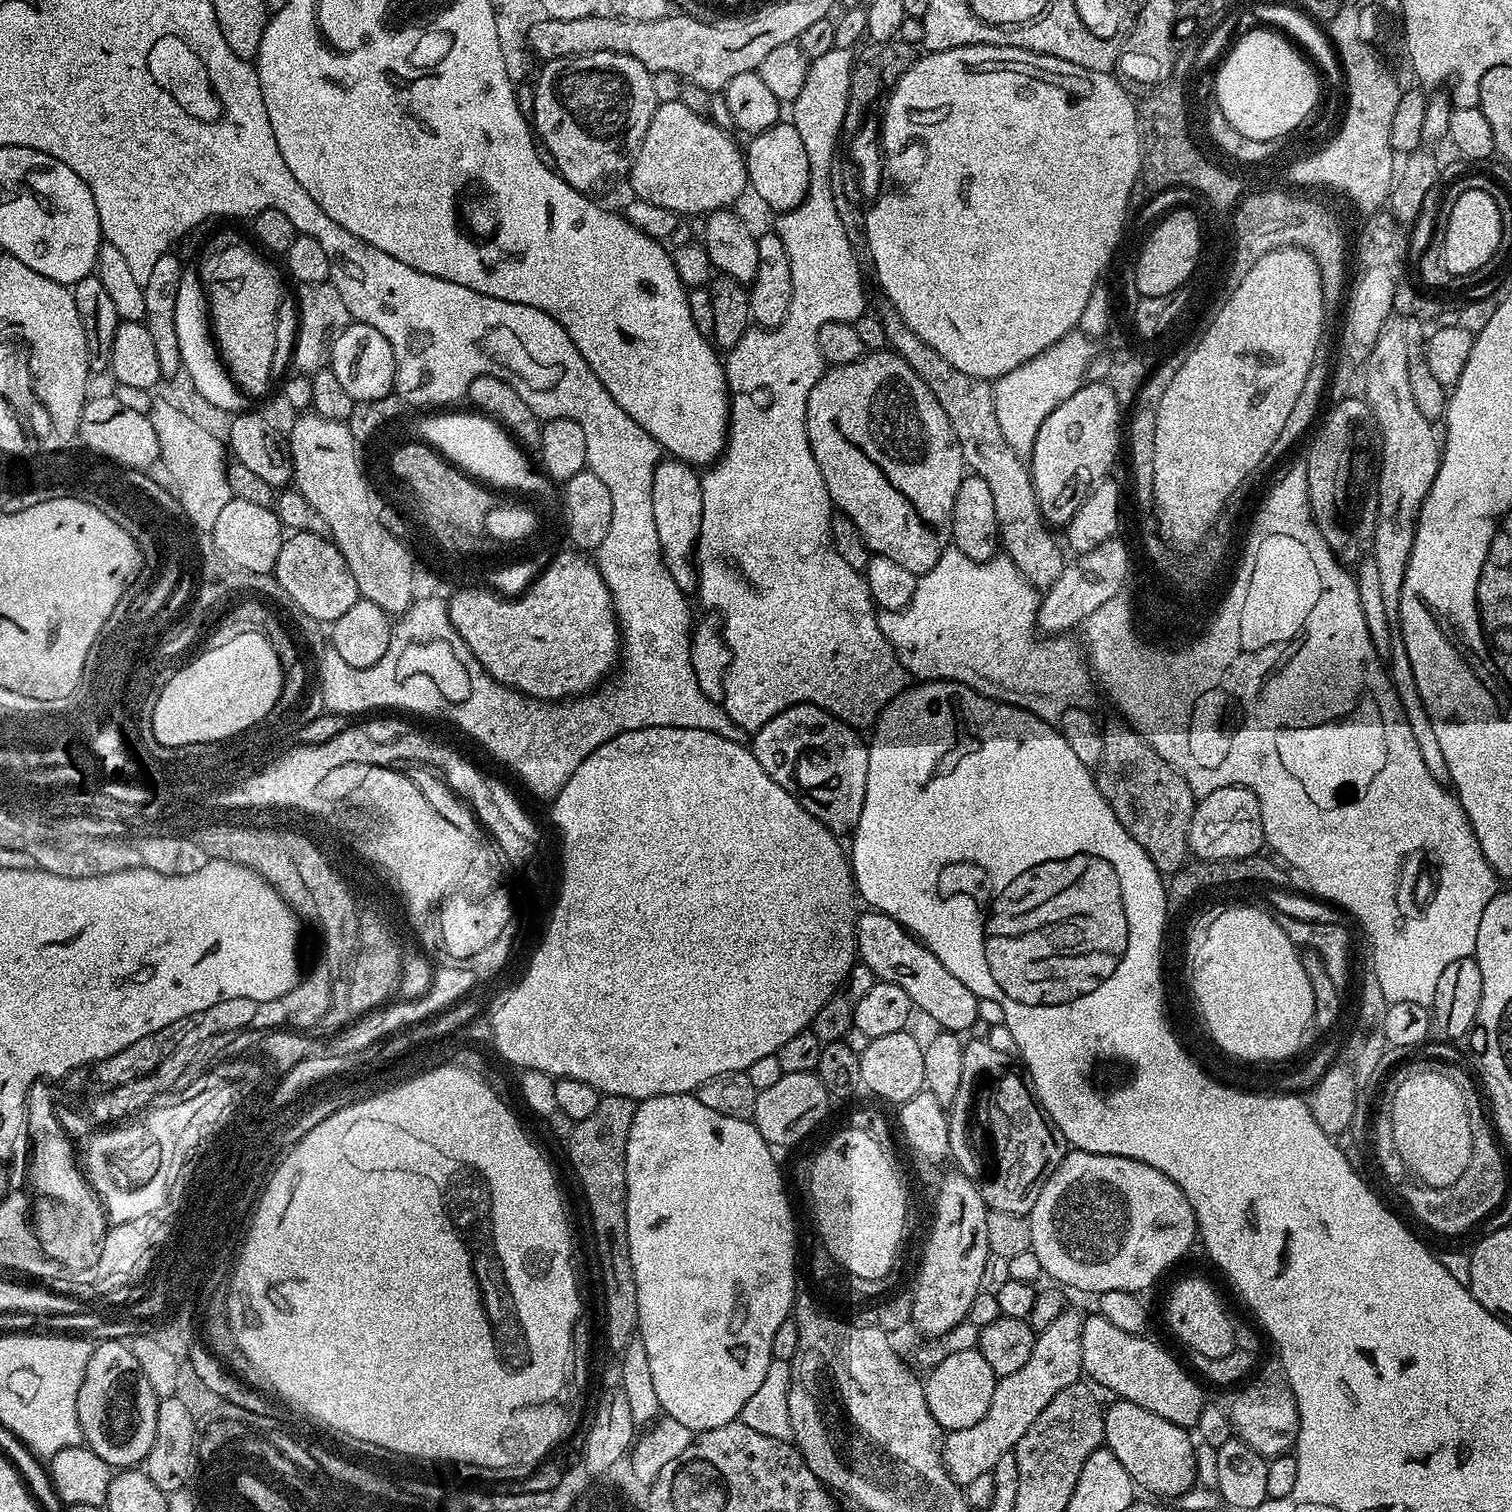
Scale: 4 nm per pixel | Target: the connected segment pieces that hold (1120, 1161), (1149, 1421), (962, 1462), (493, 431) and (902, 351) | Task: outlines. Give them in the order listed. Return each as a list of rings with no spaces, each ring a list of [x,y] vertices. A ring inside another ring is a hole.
[[[1079,1150],[1065,1151],[1062,1162],[1046,1178],[1042,1186],[1042,1194],[1038,1194],[1038,1202],[1034,1202],[1032,1211],[1028,1213],[1028,1225],[1032,1235],[1032,1252],[1038,1254],[1038,1262],[1044,1267],[1044,1276],[1053,1276],[1057,1285],[1065,1289],[1077,1288],[1080,1292],[1093,1292],[1099,1294],[1110,1290],[1122,1290],[1123,1292],[1143,1293],[1143,1288],[1148,1288],[1175,1260],[1180,1260],[1195,1245],[1198,1240],[1198,1229],[1196,1227],[1196,1215],[1182,1190],[1173,1180],[1166,1178],[1162,1170],[1154,1170],[1146,1162],[1138,1162],[1134,1158],[1125,1156],[1111,1156],[1110,1154],[1098,1154],[1097,1152],[1081,1152]]]
[[[1118,1398],[1112,1403],[1114,1404],[1110,1408],[1108,1406],[1104,1412],[1104,1444],[1112,1451],[1114,1458],[1118,1458],[1122,1466],[1126,1466],[1126,1474],[1130,1474],[1133,1485],[1140,1487],[1141,1484],[1146,1491],[1153,1492],[1156,1495],[1153,1497],[1156,1498],[1183,1496],[1197,1483],[1196,1452],[1192,1449],[1193,1437],[1187,1429],[1167,1422],[1129,1400]]]
[[[1065,1310],[1050,1322],[1050,1326],[1039,1329],[1034,1350],[1022,1370],[1006,1374],[997,1379],[994,1396],[989,1409],[974,1425],[966,1429],[949,1431],[944,1438],[944,1465],[948,1477],[955,1484],[965,1486],[974,1478],[991,1473],[998,1466],[1002,1454],[1013,1451],[1022,1434],[1029,1430],[1038,1414],[1049,1406],[1050,1400],[1066,1386],[1079,1381],[1082,1376],[1082,1338],[1080,1331],[1084,1325],[1081,1313]]]
[[[460,410],[425,415],[428,417],[419,422],[417,437],[440,452],[449,463],[493,489],[535,493],[538,496],[547,494],[552,487],[547,475],[532,466],[526,456],[528,454],[495,420],[477,412],[464,414],[456,411]]]
[[[885,311],[882,319],[888,348],[901,356],[908,365],[930,386],[934,398],[946,410],[950,418],[950,426],[954,426],[954,434],[962,446],[962,458],[965,465],[990,486],[990,494],[994,497],[994,518],[998,518],[999,547],[1014,562],[1020,575],[1037,590],[1051,588],[1053,582],[1060,577],[1066,563],[1065,549],[1056,545],[1056,540],[1047,532],[1045,521],[1040,514],[1036,502],[1036,491],[1032,488],[1032,477],[1027,463],[1022,461],[1021,453],[1015,452],[1002,434],[1002,426],[998,426],[998,414],[994,410],[994,394],[992,384],[979,380],[970,374],[962,374],[962,370],[954,370],[938,350],[926,346],[910,326],[898,313]]]

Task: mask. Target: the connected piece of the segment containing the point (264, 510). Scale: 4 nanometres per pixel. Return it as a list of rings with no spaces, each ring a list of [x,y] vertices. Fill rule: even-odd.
[[[230,499],[222,506],[211,530],[212,540],[218,552],[225,555],[241,571],[252,570],[254,574],[268,576],[278,562],[278,550],[286,536],[272,508],[257,506],[254,502]]]

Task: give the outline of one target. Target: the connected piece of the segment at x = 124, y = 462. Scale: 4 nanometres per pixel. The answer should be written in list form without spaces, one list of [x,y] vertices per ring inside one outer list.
[[[96,396],[85,400],[78,440],[89,453],[95,453],[114,464],[137,470],[148,470],[161,459],[158,437],[147,415],[136,408],[127,408],[112,396]]]

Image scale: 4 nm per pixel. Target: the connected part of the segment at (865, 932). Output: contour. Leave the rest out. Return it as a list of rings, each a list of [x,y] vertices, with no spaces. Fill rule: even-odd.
[[[864,910],[857,915],[856,950],[859,963],[870,966],[877,981],[885,980],[894,986],[902,986],[902,990],[906,990],[906,994],[910,994],[913,1005],[919,1011],[930,1014],[936,1025],[943,1031],[964,1034],[967,1028],[975,1026],[976,1015],[979,1014],[980,1007],[982,1007],[978,997],[969,988],[962,986],[962,982],[958,982],[958,978],[954,978],[954,974],[950,974],[950,970],[946,970],[946,966],[942,966],[942,962],[938,962],[936,955],[924,943],[917,940],[897,920],[889,918],[885,912]]]

